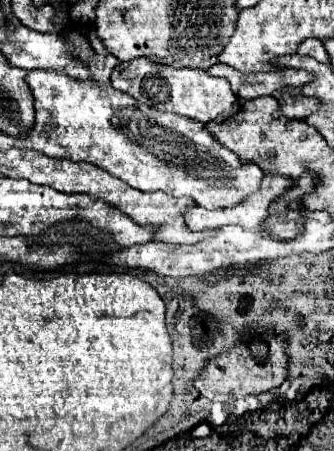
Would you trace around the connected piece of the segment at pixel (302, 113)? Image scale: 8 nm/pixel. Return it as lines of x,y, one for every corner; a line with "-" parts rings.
284,95
284,101
280,101
280,111
276,113
276,117
284,115
288,119
306,119
308,113
314,113
318,103
316,99
310,99
310,97
290,97
290,95

